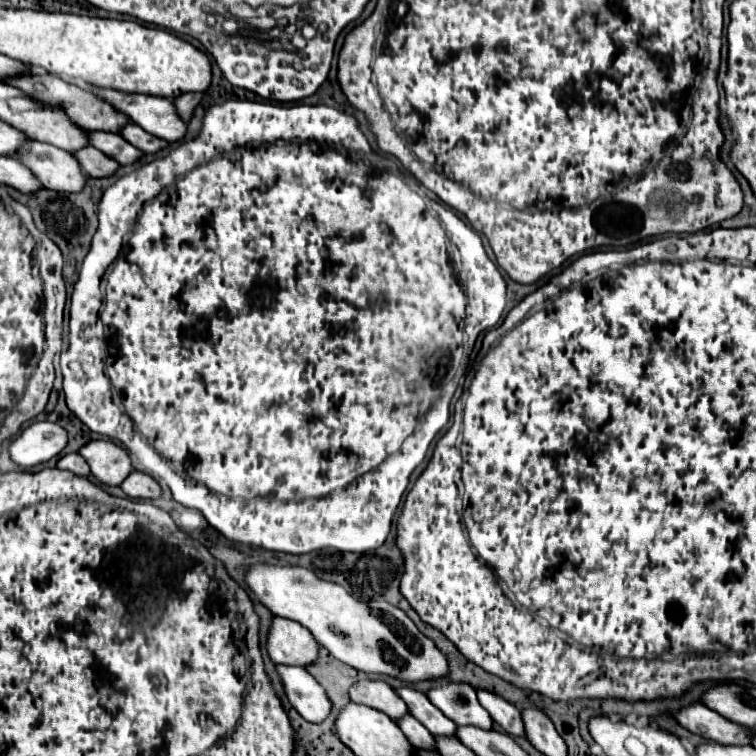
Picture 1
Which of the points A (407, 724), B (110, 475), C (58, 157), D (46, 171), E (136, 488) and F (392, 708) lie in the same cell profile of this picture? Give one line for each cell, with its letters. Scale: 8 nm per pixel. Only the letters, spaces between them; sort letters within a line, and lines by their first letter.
A
B
C D
E
F

